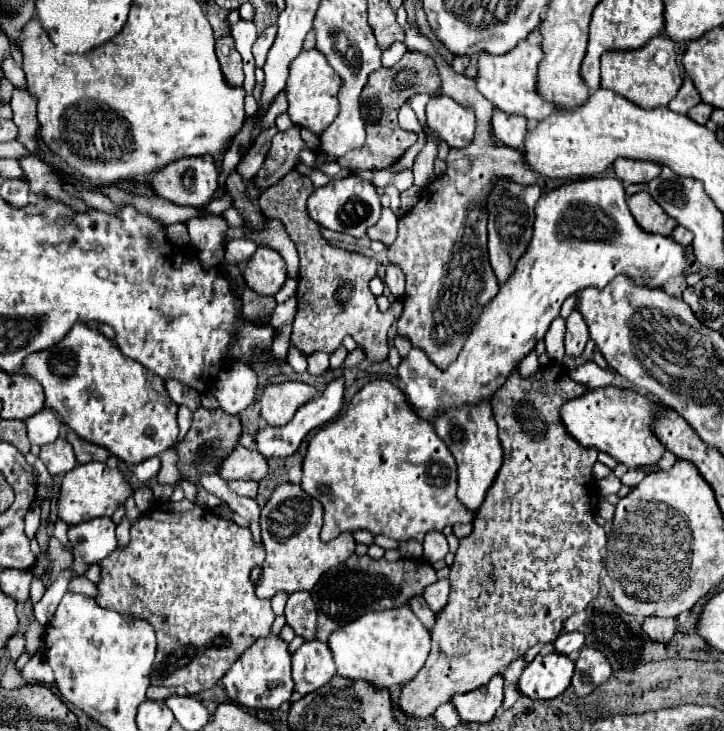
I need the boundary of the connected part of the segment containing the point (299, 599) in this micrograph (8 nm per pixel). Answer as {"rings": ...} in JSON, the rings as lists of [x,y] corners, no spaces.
{"rings":[[[308,591],[292,593],[288,597],[284,615],[288,625],[296,631],[296,635],[302,635],[306,641],[316,639],[316,607]]]}

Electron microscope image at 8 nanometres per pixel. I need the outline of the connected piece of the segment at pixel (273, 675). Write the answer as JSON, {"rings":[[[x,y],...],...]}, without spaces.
{"rings":[[[268,635],[258,639],[240,659],[230,667],[230,671],[222,677],[226,693],[244,707],[254,709],[278,709],[282,703],[288,703],[294,693],[292,681],[292,653],[288,651],[288,643],[282,637]]]}

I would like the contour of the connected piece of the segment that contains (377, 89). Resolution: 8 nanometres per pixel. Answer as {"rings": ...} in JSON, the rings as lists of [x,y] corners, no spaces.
{"rings":[[[408,51],[394,67],[378,69],[368,77],[368,83],[366,83],[366,87],[360,95],[360,103],[364,105],[362,117],[366,121],[368,137],[372,137],[370,139],[372,147],[370,147],[370,153],[368,153],[372,169],[374,167],[386,169],[386,167],[394,165],[394,161],[398,161],[404,155],[404,151],[418,141],[418,133],[400,129],[400,125],[396,121],[398,109],[414,93],[430,93],[430,95],[440,93],[440,75],[436,71],[436,65],[434,65],[432,57],[428,57],[420,51]]]}

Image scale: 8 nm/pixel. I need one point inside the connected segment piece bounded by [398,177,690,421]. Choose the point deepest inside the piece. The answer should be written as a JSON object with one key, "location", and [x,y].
{"location":[584,235]}

